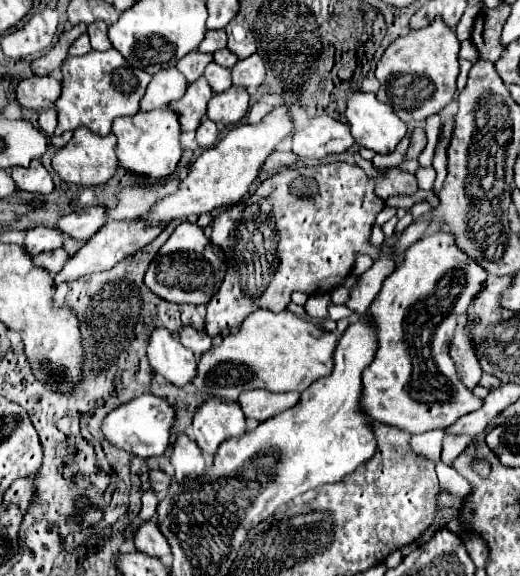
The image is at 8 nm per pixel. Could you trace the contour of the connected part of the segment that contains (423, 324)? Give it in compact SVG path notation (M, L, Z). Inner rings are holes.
M436 230L430 236L420 238L404 252L404 262L384 280L378 300L370 308L376 320L380 348L374 362L362 372L362 410L366 410L372 420L396 426L408 434L420 434L434 428L448 428L460 416L482 406L482 400L456 376L448 346L458 326L458 318L466 314L472 298L482 290L486 276L486 270L482 270L478 262L472 262L472 258L466 258L466 254L458 250L454 234L446 230Z

